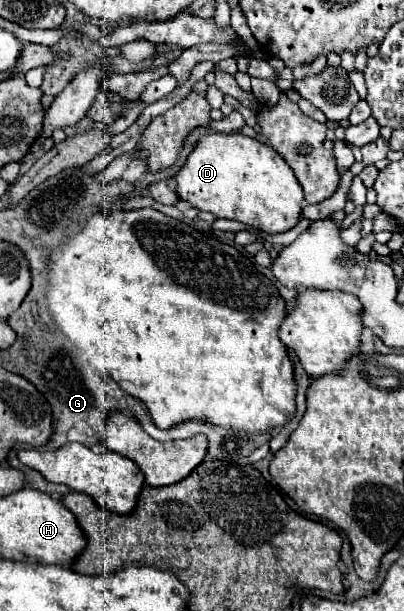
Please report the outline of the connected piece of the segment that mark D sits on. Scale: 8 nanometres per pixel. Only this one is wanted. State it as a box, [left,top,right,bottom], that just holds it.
[175,133,303,233]

